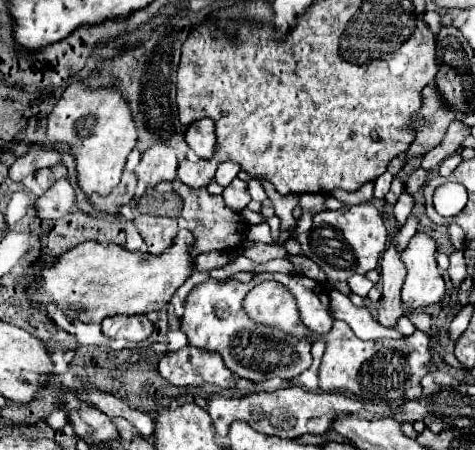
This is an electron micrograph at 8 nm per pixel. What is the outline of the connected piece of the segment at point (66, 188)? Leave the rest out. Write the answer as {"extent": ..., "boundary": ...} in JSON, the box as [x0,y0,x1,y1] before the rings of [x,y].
{"extent":[37,177,77,219],"boundary":[[[67,177],[59,179],[49,191],[45,191],[37,199],[37,215],[41,219],[59,219],[71,213],[71,209],[77,205],[75,189]]]}

